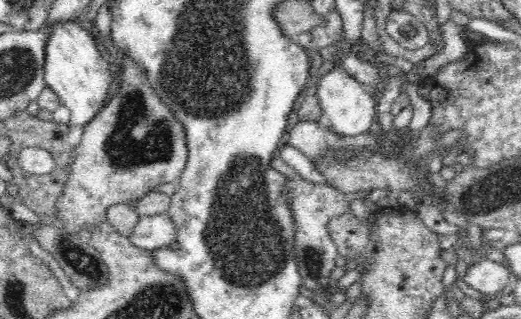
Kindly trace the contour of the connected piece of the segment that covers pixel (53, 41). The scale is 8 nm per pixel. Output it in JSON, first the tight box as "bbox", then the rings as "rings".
{"bbox":[44,21,112,126],"rings":[[[56,21],[47,28],[46,41],[46,62],[44,64],[45,83],[49,86],[71,112],[70,123],[85,126],[94,115],[107,103],[105,102],[108,90],[112,86],[112,76],[110,75],[110,64],[101,48],[100,42],[95,33],[85,30],[79,21]]]}

